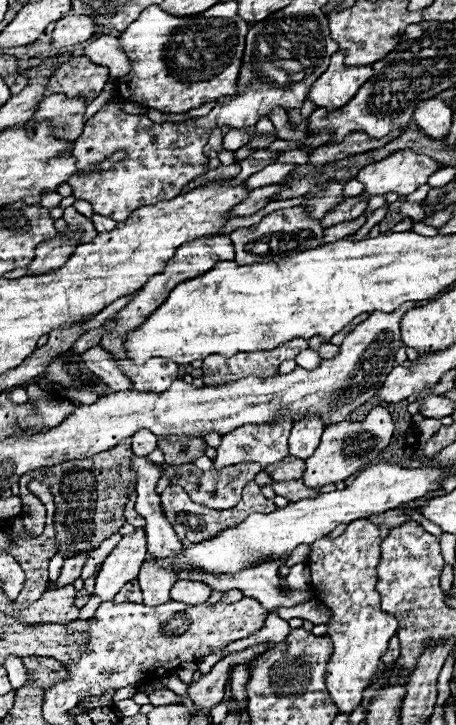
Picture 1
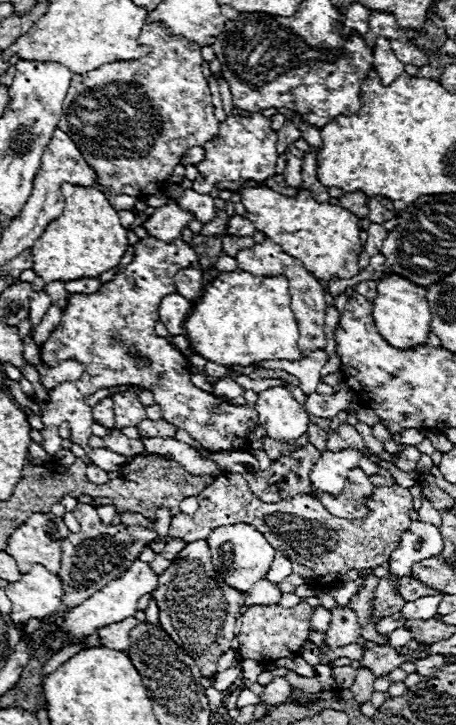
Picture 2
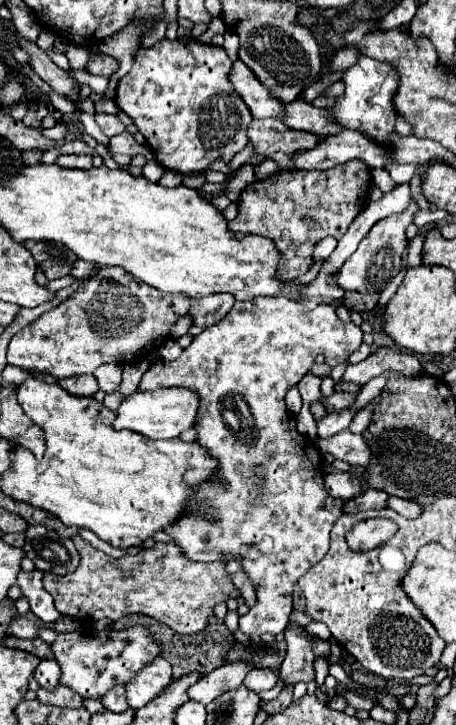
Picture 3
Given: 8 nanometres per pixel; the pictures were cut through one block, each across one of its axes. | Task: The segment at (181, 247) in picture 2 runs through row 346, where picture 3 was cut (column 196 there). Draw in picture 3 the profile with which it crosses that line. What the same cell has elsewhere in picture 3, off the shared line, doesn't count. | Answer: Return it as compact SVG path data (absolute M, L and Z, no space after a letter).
M190 36L168 40L162 38L150 48L140 48L134 58L132 70L118 82L116 88L116 106L132 118L142 136L146 138L148 148L154 152L156 162L170 172L186 174L202 174L212 162L222 160L230 162L246 144L246 130L252 120L248 106L236 94L228 80L230 58L224 48L202 44Z

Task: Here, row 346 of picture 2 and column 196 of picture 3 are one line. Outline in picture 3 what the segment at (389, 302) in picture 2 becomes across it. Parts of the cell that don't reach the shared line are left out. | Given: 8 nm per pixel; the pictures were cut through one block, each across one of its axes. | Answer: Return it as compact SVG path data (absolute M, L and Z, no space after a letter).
M160 388L154 392L136 392L128 396L114 420L116 430L134 430L146 438L176 438L180 432L194 426L198 414L198 396L186 388Z

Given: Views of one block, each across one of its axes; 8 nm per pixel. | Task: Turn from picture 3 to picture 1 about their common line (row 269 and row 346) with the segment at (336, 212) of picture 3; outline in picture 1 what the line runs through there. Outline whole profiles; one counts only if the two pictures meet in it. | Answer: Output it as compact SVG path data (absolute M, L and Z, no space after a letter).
M294 338L270 352L240 352L230 358L210 354L204 358L202 380L204 384L210 386L222 386L248 376L256 376L256 378L278 376L278 366L284 360L294 360L296 354L306 348L308 348L308 340Z

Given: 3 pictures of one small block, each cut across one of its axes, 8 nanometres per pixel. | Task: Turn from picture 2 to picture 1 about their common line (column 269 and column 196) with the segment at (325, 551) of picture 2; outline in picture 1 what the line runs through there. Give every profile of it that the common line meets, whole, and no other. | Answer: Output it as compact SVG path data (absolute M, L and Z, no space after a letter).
M248 482L242 490L242 500L230 508L230 510L212 510L206 506L200 506L196 502L192 502L188 498L188 494L184 492L184 488L178 486L168 486L162 494L160 494L160 506L162 512L166 514L166 518L170 520L176 536L180 538L182 544L196 544L198 540L204 540L206 534L214 534L214 532L222 532L222 528L230 526L230 524L240 524L246 516L250 516L250 512L274 512L274 502L264 498L260 494L260 488L254 482Z

